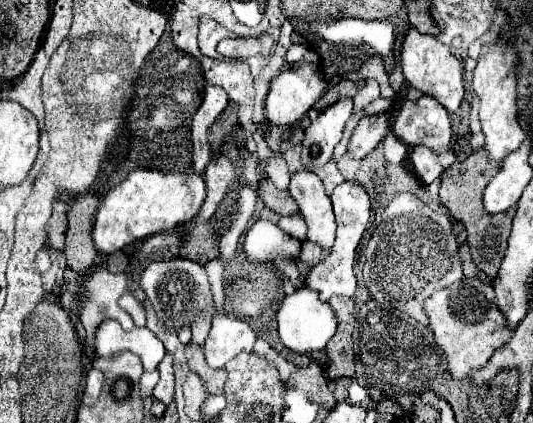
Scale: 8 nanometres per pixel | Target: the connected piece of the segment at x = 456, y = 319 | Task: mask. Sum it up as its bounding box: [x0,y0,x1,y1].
[423,278,513,380]

